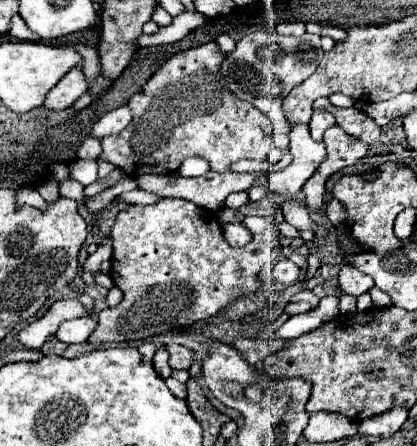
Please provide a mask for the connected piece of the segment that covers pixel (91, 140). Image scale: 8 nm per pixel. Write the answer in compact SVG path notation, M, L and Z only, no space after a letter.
M87 137L83 145L77 149L79 159L97 159L101 155L101 139L97 137Z

